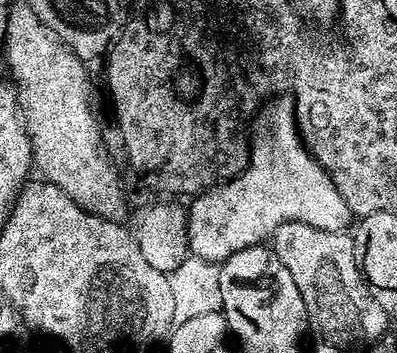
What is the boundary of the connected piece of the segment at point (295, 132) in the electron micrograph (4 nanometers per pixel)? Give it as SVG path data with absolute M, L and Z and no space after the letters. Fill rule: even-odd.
M276 97L271 100L272 104L268 107L268 115L261 114L259 116L260 121L257 123L256 136L254 134L250 139L250 158L248 160L248 168L242 172L241 175L237 175L235 179L228 180L227 183L218 183L214 187L209 187L207 191L195 196L191 200L192 207L187 208L188 212L188 245L191 254L198 259L205 259L211 263L220 265L223 264L225 259L229 259L231 255L238 253L246 249L247 247L259 247L265 241L271 240L272 236L275 235L278 228L283 223L305 223L306 225L314 225L314 229L326 229L327 231L344 231L347 228L347 223L354 219L352 211L347 207L346 201L343 200L342 193L335 187L335 181L330 176L329 171L323 167L316 160L312 152L309 151L306 146L305 140L302 138L301 128L298 126L298 107L291 98L280 99L284 97Z

